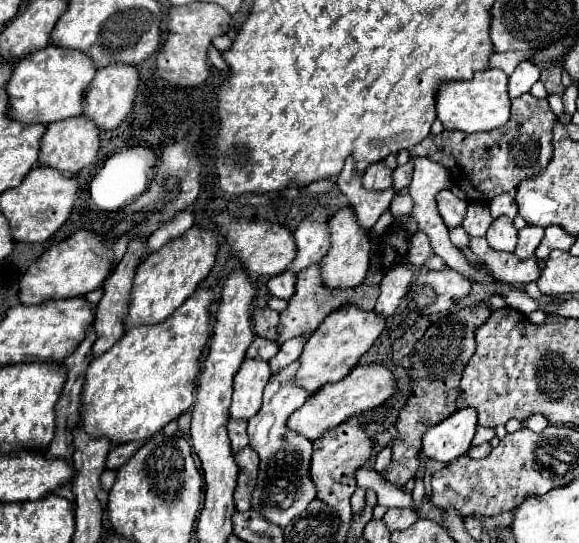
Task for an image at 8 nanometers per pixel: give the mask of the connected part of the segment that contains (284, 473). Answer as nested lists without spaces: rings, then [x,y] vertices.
[[[299,361],[281,369],[281,375],[273,375],[269,379],[265,393],[263,393],[263,405],[257,417],[253,417],[253,421],[249,421],[249,427],[247,427],[249,445],[257,451],[261,459],[257,485],[251,493],[251,507],[259,511],[263,519],[279,527],[287,527],[317,497],[317,489],[309,473],[313,443],[307,437],[287,427],[291,413],[297,411],[307,399],[305,391],[295,385],[297,365]]]

